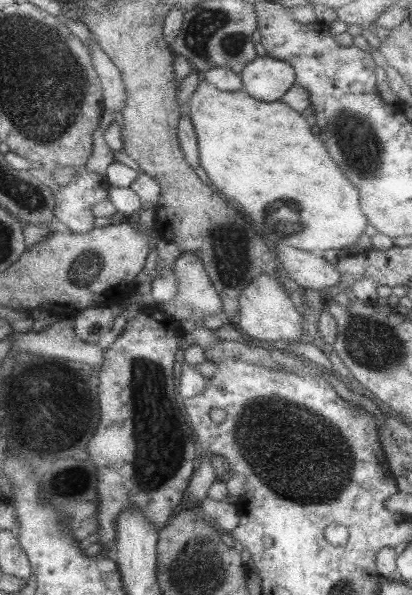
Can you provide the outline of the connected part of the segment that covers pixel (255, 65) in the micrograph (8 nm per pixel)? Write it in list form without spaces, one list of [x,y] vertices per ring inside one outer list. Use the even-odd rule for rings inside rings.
[[[265,56],[253,58],[239,72],[243,90],[262,102],[280,101],[295,82],[295,74],[287,62]]]

